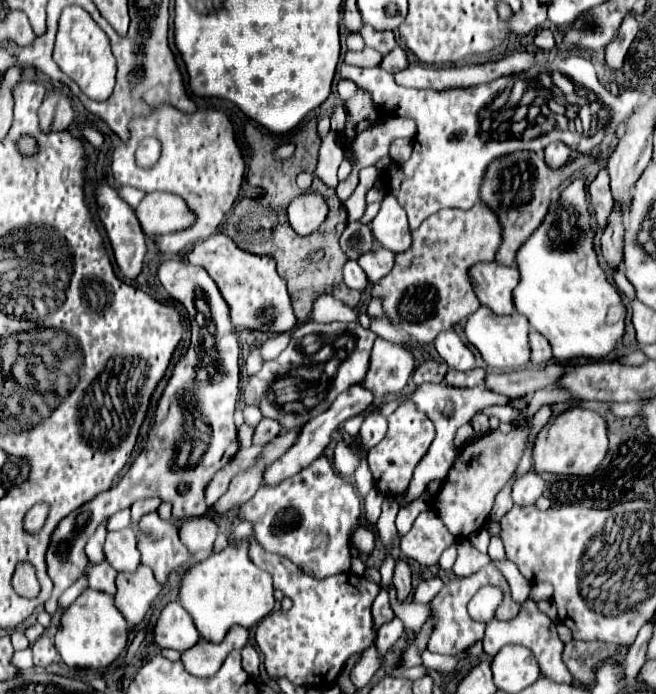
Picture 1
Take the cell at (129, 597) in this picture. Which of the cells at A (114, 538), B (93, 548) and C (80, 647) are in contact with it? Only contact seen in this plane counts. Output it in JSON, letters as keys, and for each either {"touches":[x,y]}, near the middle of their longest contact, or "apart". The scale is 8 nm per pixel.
{"A":{"touches":[130,572]},"B":"apart","C":{"touches":[121,614]}}

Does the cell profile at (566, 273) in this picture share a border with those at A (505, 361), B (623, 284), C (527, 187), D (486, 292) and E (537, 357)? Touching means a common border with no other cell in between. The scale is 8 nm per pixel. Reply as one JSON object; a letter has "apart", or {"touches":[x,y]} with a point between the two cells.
{"A":{"touches":[525,316]},"B":{"touches":[615,285]},"C":{"touches":[533,232]},"D":{"touches":[515,287]},"E":{"touches":[546,339]}}

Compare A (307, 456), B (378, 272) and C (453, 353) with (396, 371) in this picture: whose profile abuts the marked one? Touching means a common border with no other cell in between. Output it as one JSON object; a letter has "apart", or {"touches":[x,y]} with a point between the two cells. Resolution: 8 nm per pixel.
{"A":{"touches":[367,390]},"B":"apart","C":"apart"}

